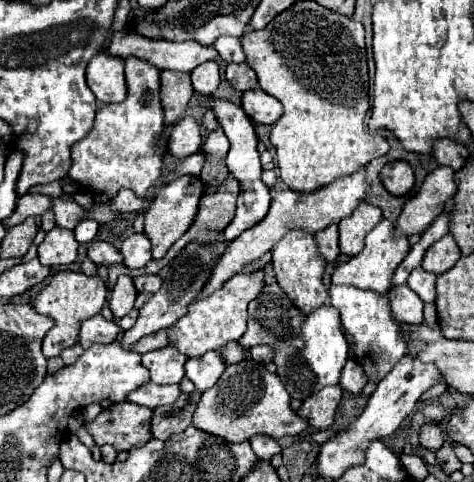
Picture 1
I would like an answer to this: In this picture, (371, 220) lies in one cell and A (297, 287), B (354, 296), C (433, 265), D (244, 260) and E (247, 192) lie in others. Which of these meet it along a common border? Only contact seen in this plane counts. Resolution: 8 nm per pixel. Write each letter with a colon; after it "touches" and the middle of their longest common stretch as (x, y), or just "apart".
A: apart
B: apart
C: apart
D: touches (351, 213)
E: apart

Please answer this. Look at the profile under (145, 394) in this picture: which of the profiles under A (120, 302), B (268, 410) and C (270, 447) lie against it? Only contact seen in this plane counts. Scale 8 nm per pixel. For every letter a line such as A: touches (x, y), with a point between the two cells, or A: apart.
A: apart
B: apart
C: apart

